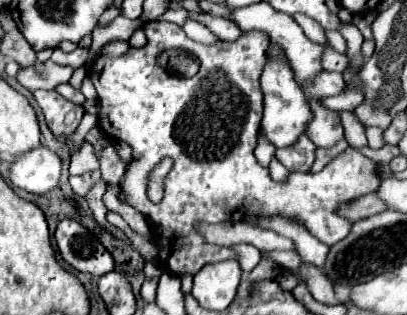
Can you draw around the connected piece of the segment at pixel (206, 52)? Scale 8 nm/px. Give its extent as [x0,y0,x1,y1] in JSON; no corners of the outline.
[89,22,381,274]

